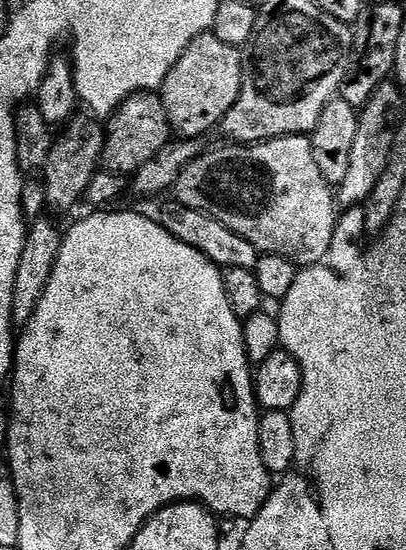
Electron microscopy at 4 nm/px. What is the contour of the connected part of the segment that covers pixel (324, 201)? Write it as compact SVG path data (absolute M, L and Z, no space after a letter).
M295 135L260 141L257 145L227 144L227 149L203 152L183 169L172 193L177 204L212 215L236 235L248 239L259 254L275 253L299 267L321 265L327 260L334 228L340 216L335 190L324 179L314 158L314 142L309 136Z

